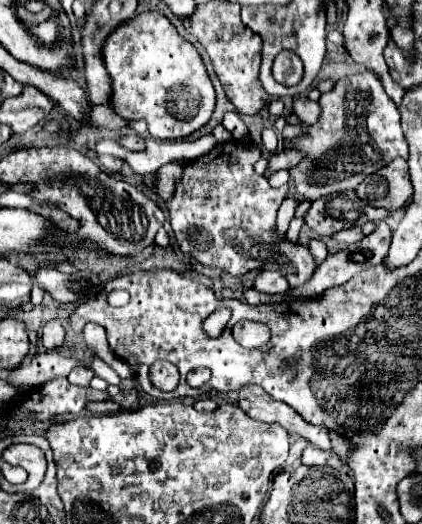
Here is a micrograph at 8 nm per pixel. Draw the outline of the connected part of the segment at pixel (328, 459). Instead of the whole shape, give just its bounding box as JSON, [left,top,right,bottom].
[301,445,343,469]

